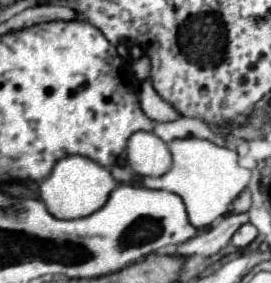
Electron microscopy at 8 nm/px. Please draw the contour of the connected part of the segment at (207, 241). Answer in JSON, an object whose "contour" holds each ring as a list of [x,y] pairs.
{"contour":[[[249,212],[227,214],[217,224],[213,224],[209,230],[201,230],[195,238],[187,240],[185,244],[181,244],[177,254],[185,256],[185,258],[187,256],[195,256],[195,254],[211,256],[211,254],[219,252],[225,244],[229,244],[229,240],[235,234],[235,230],[239,226],[247,224],[247,222],[249,222]]]}

